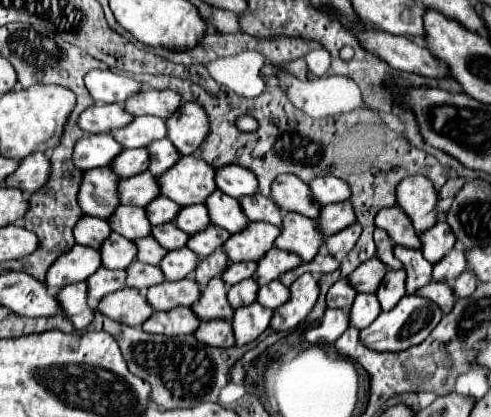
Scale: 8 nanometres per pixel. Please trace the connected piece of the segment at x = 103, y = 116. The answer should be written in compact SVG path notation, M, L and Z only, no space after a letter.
M94 104L94 108L88 108L78 116L80 130L88 134L100 134L114 128L122 128L128 122L132 122L132 116L124 112L120 104L104 104L104 106Z

